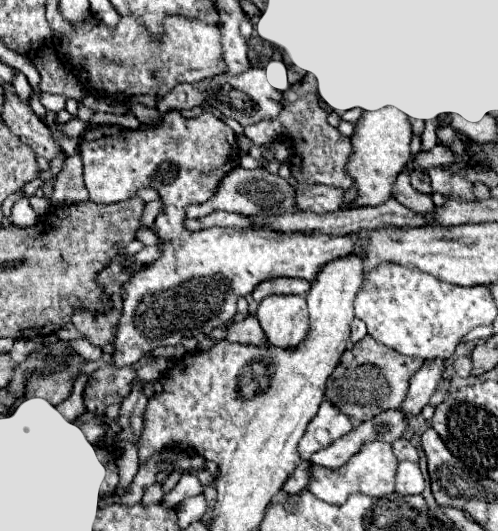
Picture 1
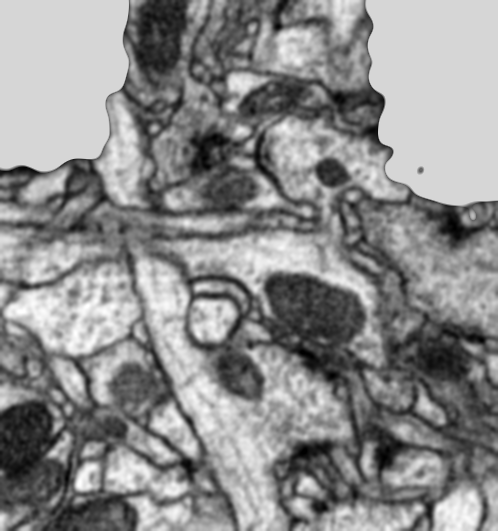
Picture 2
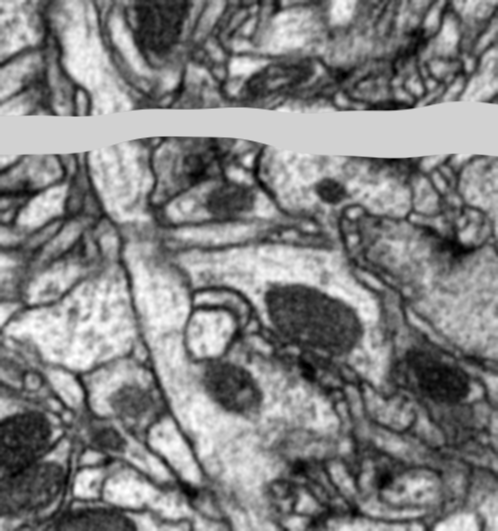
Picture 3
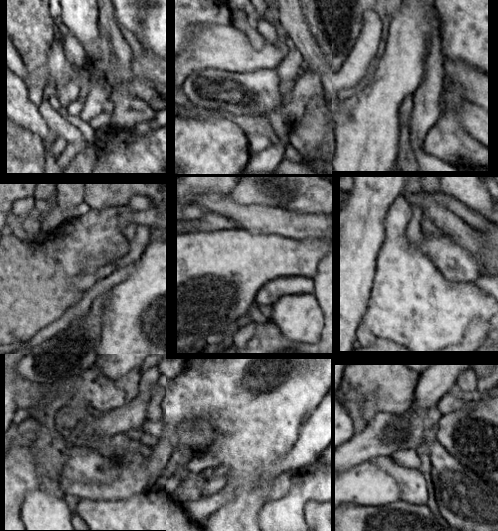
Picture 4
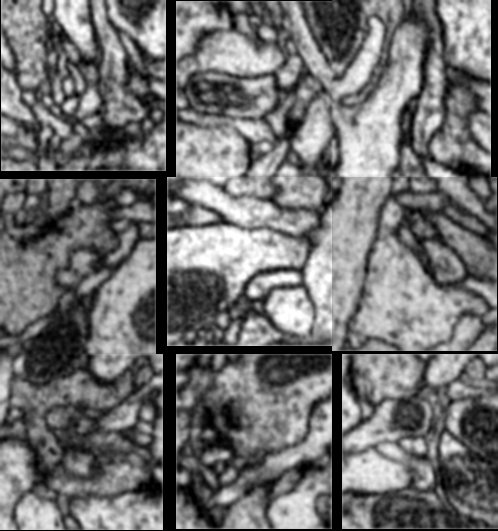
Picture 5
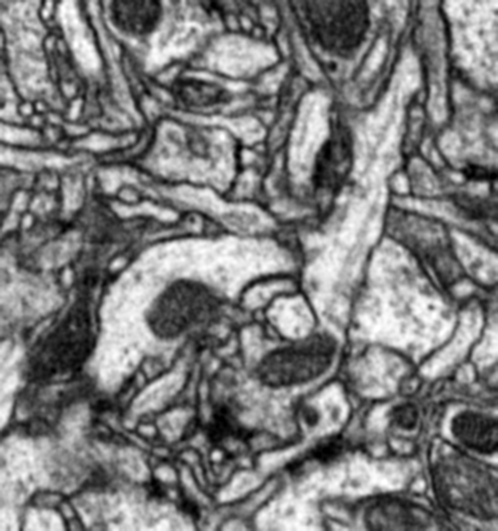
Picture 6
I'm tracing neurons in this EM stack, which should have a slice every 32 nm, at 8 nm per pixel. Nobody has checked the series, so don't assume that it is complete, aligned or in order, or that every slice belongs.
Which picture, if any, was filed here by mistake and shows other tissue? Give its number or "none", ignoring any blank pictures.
none

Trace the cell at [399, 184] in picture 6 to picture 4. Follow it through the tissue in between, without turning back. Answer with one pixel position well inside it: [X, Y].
[412, 304]

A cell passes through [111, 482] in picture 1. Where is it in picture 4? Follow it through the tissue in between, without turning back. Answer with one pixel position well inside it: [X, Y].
[81, 464]

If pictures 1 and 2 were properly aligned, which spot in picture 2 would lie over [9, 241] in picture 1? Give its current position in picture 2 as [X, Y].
[488, 241]

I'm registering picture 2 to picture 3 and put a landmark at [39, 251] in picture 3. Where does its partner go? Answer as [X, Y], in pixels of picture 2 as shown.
[40, 229]

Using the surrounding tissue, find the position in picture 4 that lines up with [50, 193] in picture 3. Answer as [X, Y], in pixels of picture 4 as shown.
[435, 165]

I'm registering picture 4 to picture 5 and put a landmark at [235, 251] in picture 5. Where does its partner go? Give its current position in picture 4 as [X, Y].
[245, 258]

